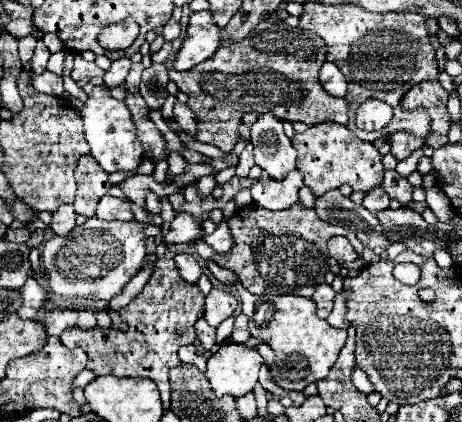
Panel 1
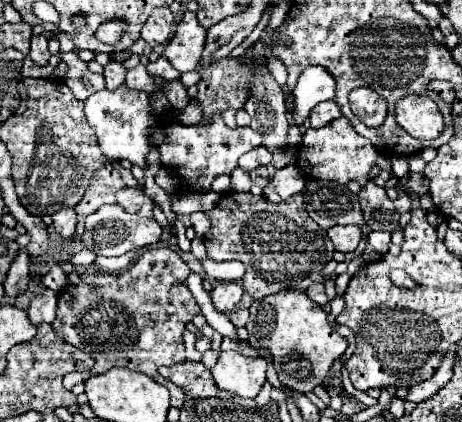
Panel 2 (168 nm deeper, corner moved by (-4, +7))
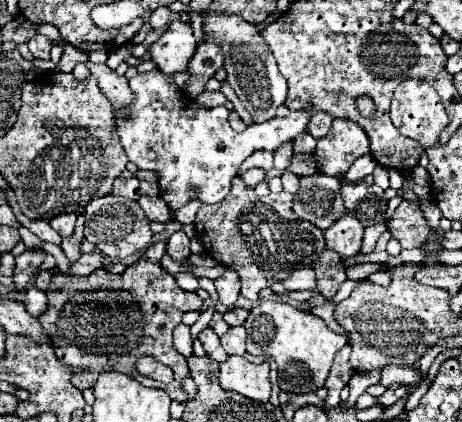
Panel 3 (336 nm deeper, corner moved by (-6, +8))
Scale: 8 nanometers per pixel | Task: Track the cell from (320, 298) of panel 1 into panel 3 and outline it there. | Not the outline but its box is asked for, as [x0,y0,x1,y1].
[284,268,316,290]

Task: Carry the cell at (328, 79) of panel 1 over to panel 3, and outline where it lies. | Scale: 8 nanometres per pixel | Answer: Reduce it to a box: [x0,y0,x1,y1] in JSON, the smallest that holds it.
[116,70,310,210]

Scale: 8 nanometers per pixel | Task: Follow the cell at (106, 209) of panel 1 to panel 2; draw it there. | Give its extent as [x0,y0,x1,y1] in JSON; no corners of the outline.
[116,187,152,217]

